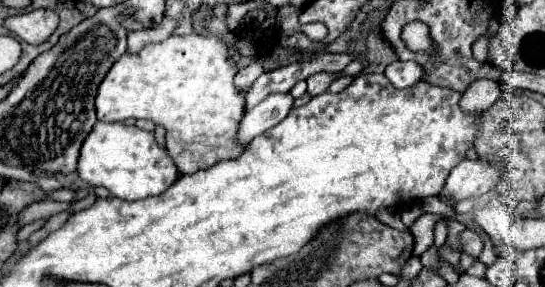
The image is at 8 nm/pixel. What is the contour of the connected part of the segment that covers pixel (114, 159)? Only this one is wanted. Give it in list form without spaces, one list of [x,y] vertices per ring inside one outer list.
[[[96,121],[88,137],[84,139],[76,173],[86,185],[106,187],[112,197],[126,201],[138,201],[152,195],[160,195],[180,177],[168,151],[156,145],[154,133],[124,123],[102,121]]]

